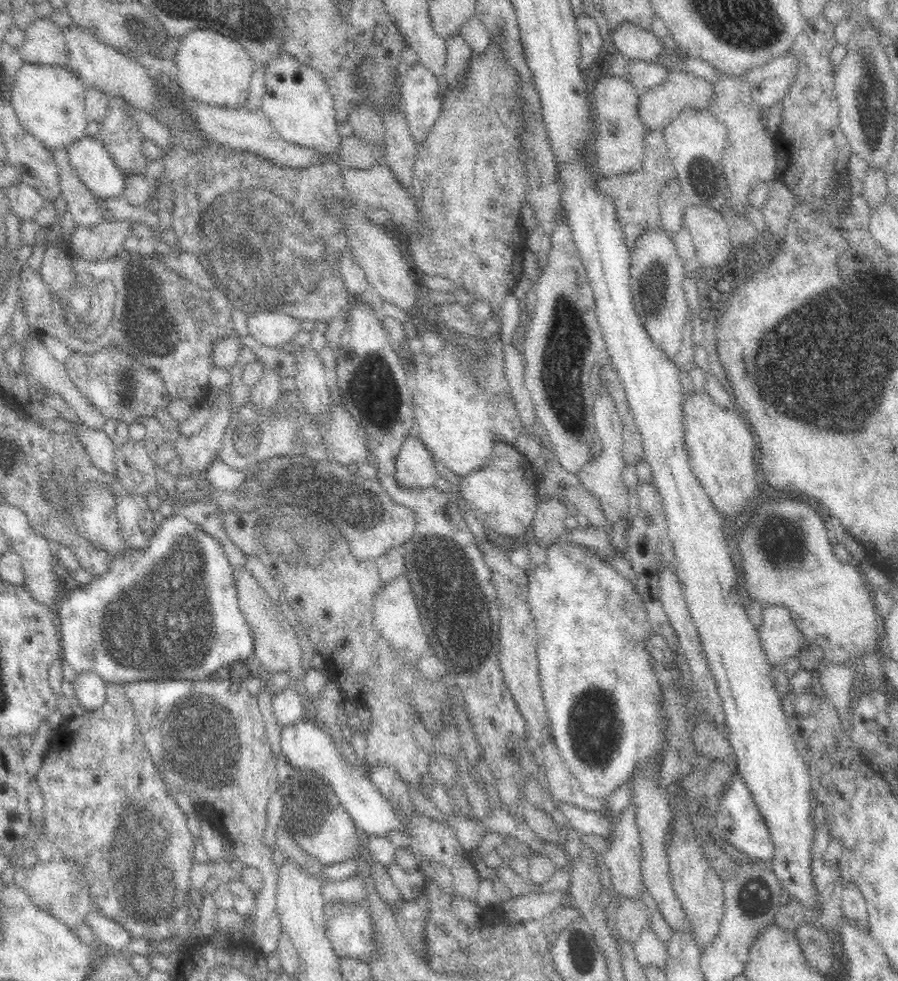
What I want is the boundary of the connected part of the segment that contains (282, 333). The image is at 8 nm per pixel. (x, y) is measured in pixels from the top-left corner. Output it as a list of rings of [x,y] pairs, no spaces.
[[[245,309],[245,312],[247,313],[245,320],[246,330],[248,330],[247,335],[250,336],[252,340],[256,340],[258,344],[263,344],[263,346],[271,348],[284,347],[285,342],[302,328],[300,320],[288,315],[262,310],[250,313]]]

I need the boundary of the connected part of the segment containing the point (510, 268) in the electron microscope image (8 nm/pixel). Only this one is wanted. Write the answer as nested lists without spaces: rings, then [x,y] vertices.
[[[491,40],[490,46],[488,46],[488,52],[484,55],[482,59],[472,58],[469,76],[462,82],[460,88],[452,85],[452,90],[450,90],[448,98],[443,100],[441,113],[436,124],[430,129],[424,140],[418,143],[417,153],[413,162],[414,166],[412,167],[411,194],[413,194],[417,212],[422,215],[422,222],[420,222],[420,226],[415,228],[415,231],[409,236],[407,242],[410,252],[412,252],[410,266],[414,271],[422,272],[426,276],[447,278],[451,282],[452,288],[468,292],[477,302],[486,302],[491,312],[491,318],[501,318],[503,314],[502,304],[504,304],[506,296],[510,296],[517,286],[523,253],[528,249],[526,248],[526,239],[523,239],[526,236],[523,236],[523,231],[520,229],[523,224],[520,221],[519,213],[519,206],[525,202],[527,182],[526,177],[523,175],[524,169],[521,158],[519,158],[519,145],[517,144],[517,140],[519,139],[517,138],[517,134],[521,126],[520,118],[518,118],[518,100],[516,100],[516,94],[514,94],[514,88],[516,88],[516,75],[512,73],[514,69],[508,69],[508,65],[502,61],[501,52],[493,44],[493,40]]]

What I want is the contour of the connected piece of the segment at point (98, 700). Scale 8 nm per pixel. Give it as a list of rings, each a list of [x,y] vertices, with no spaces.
[[[93,672],[77,675],[75,696],[79,705],[86,711],[96,711],[106,703],[106,684]]]

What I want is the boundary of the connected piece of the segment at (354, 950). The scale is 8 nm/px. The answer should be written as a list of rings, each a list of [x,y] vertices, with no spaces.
[[[359,903],[326,905],[324,919],[327,940],[339,959],[357,957],[369,960],[372,954],[372,925],[364,907]]]

